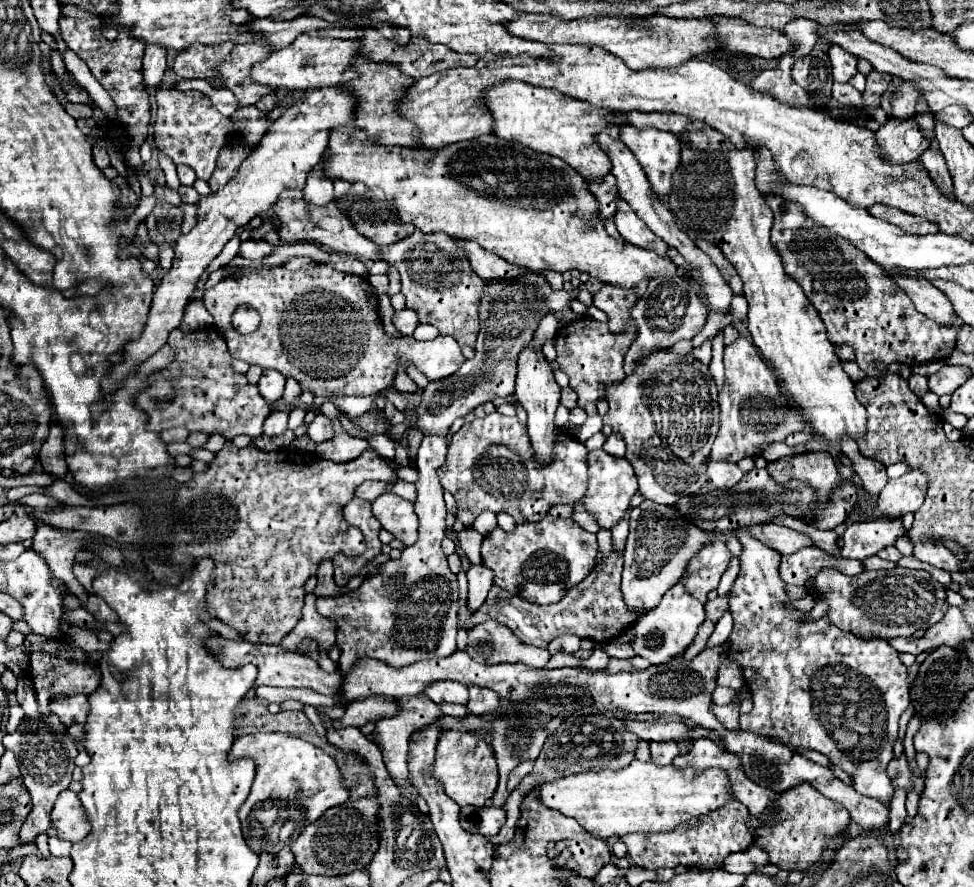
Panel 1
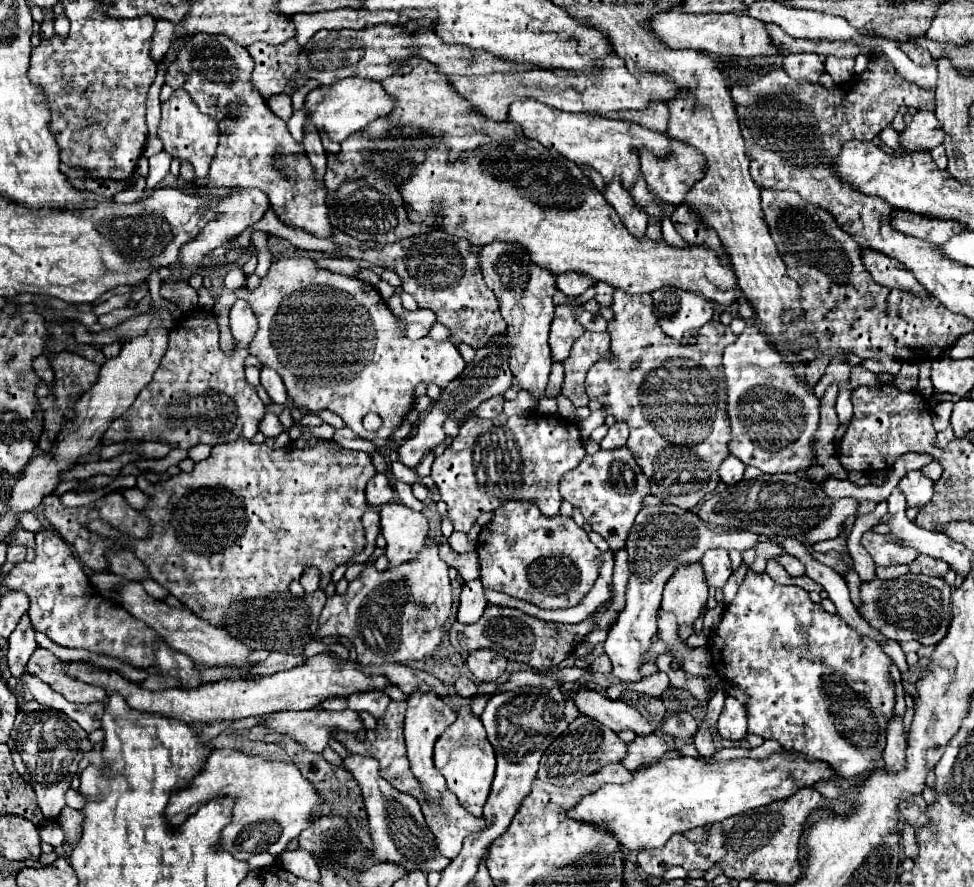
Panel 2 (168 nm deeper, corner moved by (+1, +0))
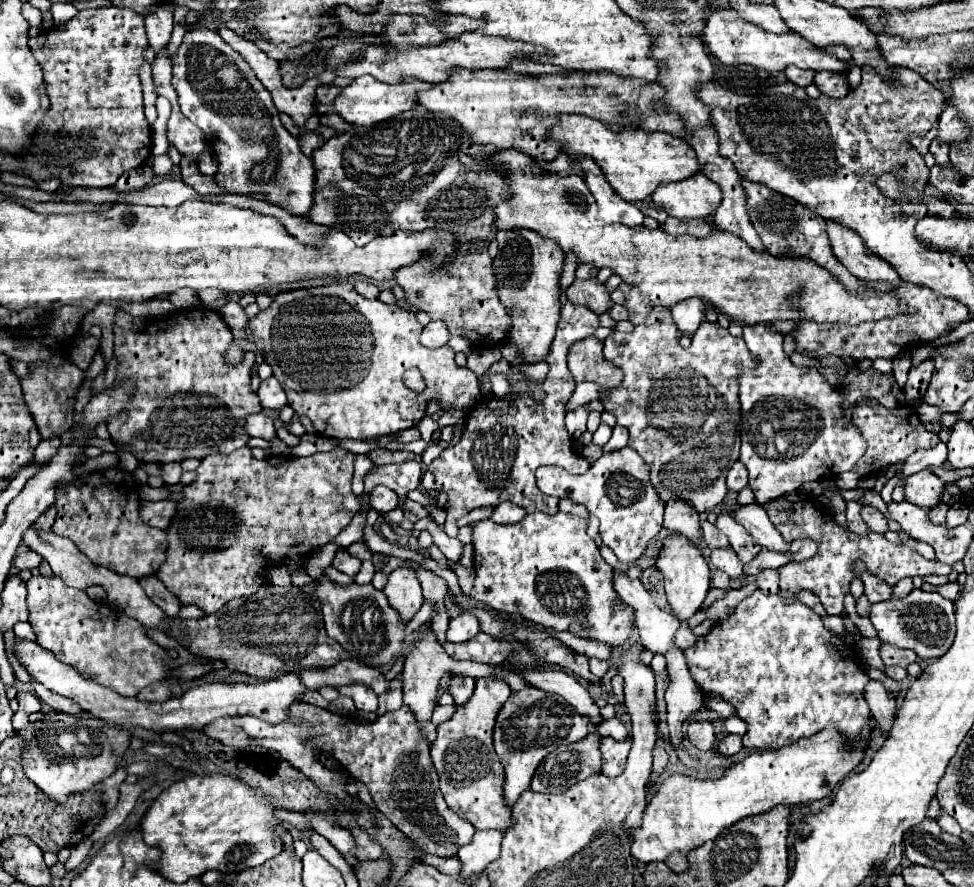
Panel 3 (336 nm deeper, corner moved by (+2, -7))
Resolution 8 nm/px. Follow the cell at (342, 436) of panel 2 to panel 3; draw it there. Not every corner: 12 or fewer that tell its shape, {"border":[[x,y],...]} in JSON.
{"border":[[375,448],[369,458],[375,464],[393,464],[409,460],[413,452]]}

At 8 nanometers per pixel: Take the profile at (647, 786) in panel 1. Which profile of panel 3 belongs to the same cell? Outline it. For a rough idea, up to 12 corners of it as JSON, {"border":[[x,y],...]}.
{"border":[[835,728],[719,778],[671,774],[629,828],[645,864],[821,800],[861,760]]}

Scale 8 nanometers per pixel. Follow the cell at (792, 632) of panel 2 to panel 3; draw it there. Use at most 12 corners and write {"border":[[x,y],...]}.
{"border":[[755,590],[685,656],[777,750],[871,744],[871,678],[799,600]]}

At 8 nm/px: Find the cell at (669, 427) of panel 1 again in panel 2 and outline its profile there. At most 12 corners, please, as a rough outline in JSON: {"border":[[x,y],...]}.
{"border":[[614,293],[586,393],[652,495],[692,511],[730,455],[720,321],[662,333]]}

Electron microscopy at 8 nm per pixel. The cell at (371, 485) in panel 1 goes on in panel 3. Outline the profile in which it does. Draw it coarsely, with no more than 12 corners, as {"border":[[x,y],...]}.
{"border":[[379,484],[369,494],[375,512],[387,514],[399,498],[391,488]]}

